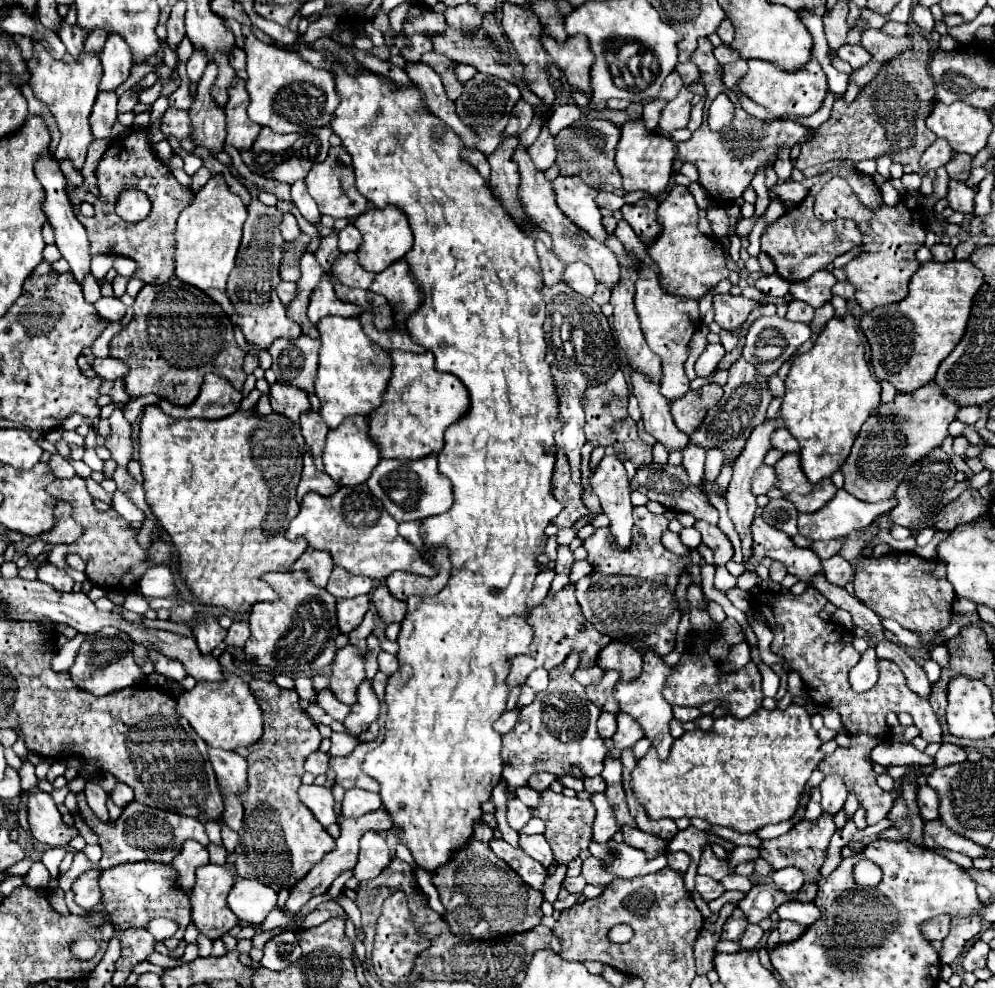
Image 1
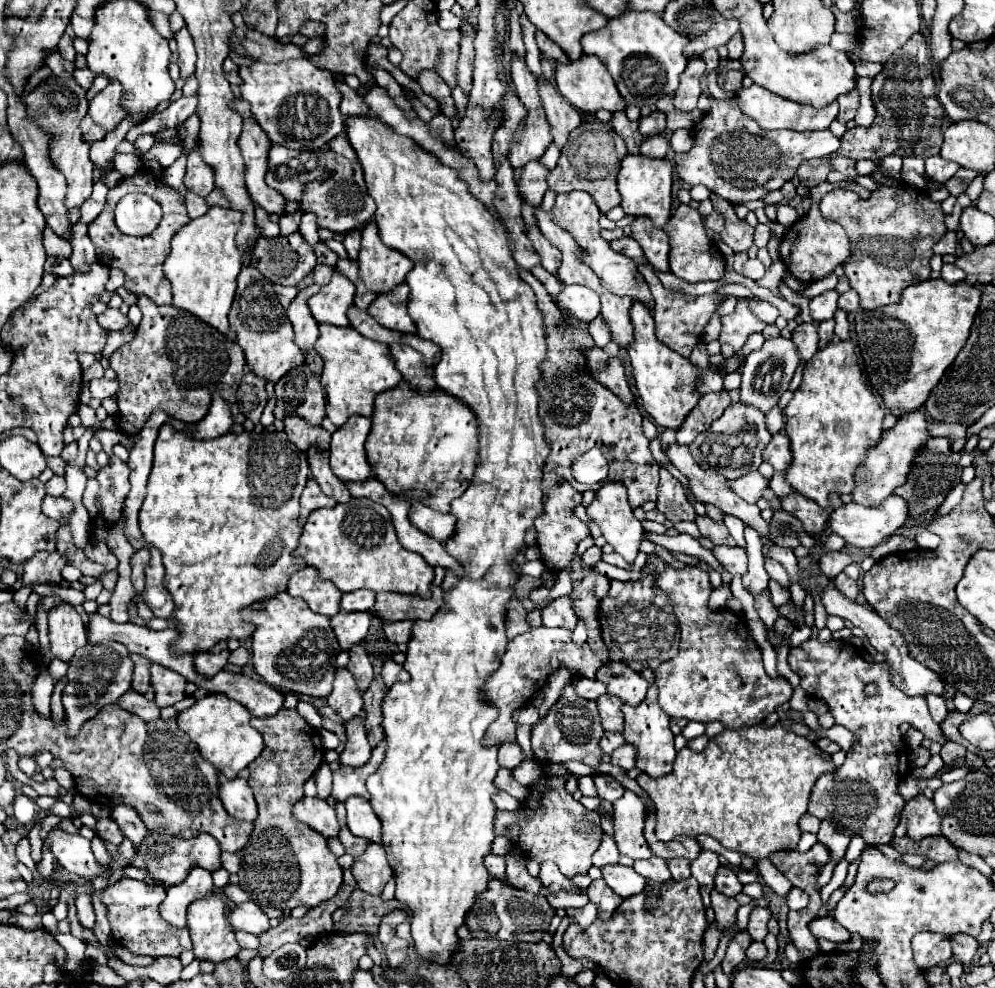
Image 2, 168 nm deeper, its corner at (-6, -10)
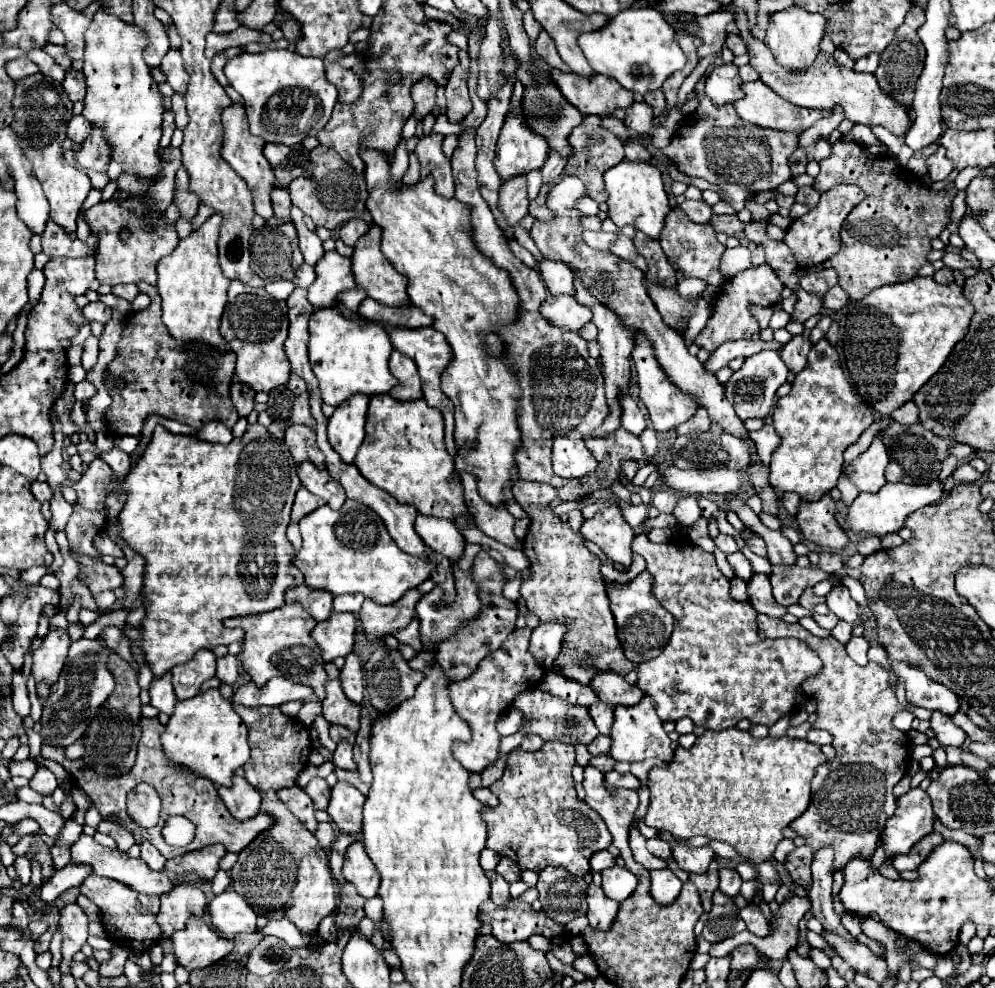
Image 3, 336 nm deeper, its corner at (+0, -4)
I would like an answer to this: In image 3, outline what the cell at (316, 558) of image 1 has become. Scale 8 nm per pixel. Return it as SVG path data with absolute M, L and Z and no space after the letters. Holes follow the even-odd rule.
M304 585L292 587L286 591L286 603L300 603L314 621L324 621L332 613L332 593L308 589Z

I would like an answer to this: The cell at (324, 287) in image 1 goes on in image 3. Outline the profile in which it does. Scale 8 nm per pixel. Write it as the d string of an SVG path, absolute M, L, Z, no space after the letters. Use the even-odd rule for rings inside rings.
M326 251L316 263L316 281L312 287L308 287L308 301L316 309L336 305L340 291L356 287L350 263L352 261L348 257L342 257L338 251Z

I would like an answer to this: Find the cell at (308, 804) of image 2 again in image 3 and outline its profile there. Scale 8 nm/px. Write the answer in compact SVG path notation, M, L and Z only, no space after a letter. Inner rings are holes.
M298 785L288 787L278 791L278 799L282 799L282 803L292 811L292 815L308 829L308 831L316 831L318 823L314 819L314 803L312 799L306 795L304 789L300 789Z

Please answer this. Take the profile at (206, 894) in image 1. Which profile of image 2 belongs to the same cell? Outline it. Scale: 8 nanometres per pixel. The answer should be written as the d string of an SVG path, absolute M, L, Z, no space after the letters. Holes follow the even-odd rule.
M212 891L210 895L194 901L188 907L188 929L198 959L220 963L236 957L240 945L228 923L224 893Z

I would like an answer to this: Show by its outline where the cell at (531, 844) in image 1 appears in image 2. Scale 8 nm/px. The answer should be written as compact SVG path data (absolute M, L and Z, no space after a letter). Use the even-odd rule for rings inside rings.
M544 861L542 865L540 865L540 881L542 881L542 885L548 889L548 891L552 891L552 893L556 893L556 891L560 891L560 889L576 889L576 885L568 879L568 877L564 877L562 873L560 873L560 869L558 869L558 865L554 865L554 863L550 863L550 861Z

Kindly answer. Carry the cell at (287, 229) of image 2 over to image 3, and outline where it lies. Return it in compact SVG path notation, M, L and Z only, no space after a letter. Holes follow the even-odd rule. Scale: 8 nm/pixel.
M282 187L272 189L272 207L274 207L276 217L288 217L290 215L292 203L290 203L288 189L282 189Z

